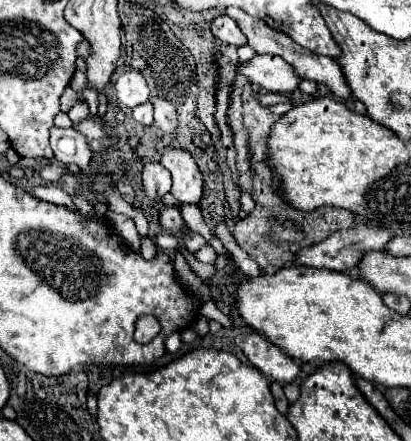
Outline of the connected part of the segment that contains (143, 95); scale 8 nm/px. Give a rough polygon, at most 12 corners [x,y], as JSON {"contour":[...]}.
{"contour":[[125,71],[115,81],[117,99],[133,109],[149,101],[141,73]]}

